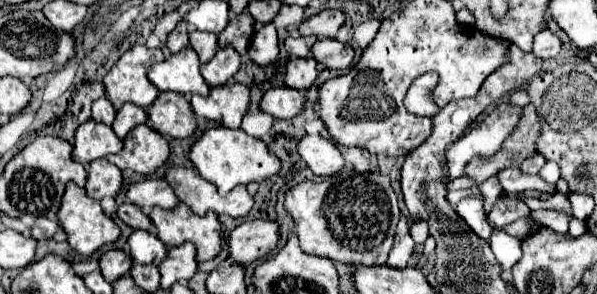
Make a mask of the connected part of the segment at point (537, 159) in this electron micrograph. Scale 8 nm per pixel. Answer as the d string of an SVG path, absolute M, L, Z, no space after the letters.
M535 154L531 158L527 158L523 164L521 164L521 172L523 174L539 174L541 166L545 164L545 158L541 154Z

